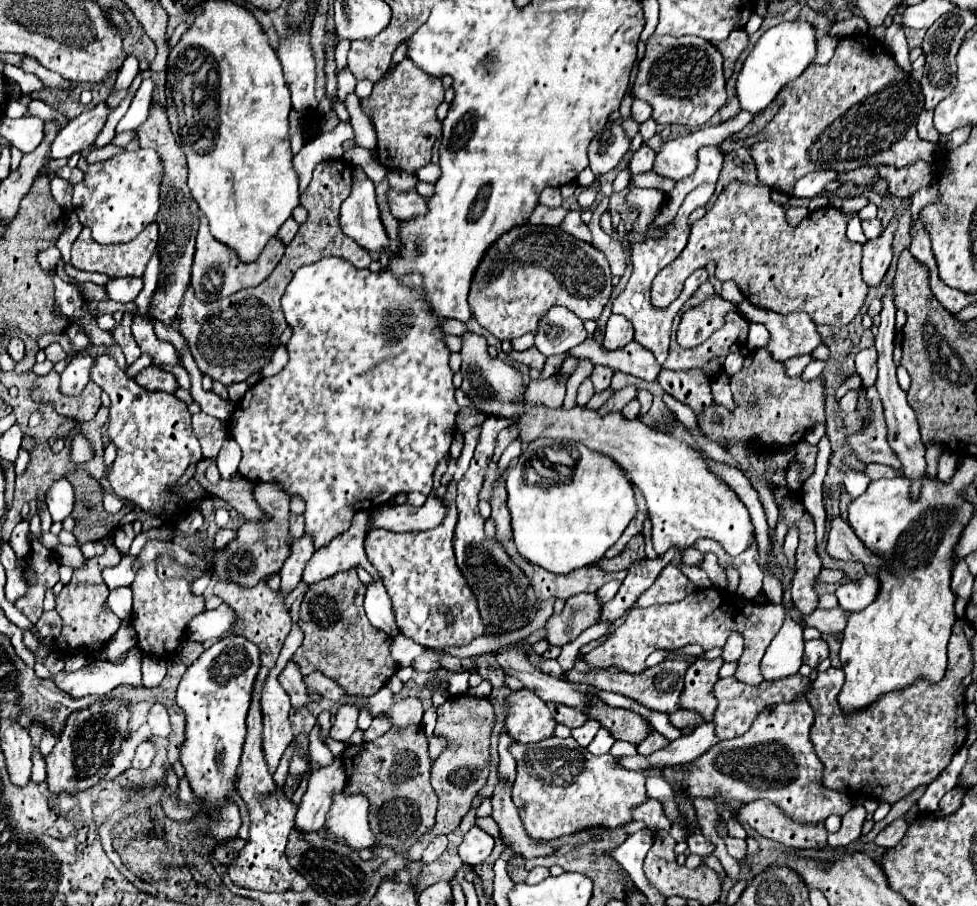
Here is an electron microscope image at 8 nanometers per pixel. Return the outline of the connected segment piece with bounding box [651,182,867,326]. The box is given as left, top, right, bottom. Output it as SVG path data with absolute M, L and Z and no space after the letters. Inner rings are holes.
M731 182L719 194L715 206L693 224L689 242L681 256L677 256L673 264L665 266L655 276L651 284L651 304L657 308L669 306L681 294L683 282L697 268L705 268L707 262L715 260L717 278L721 282L735 280L743 296L763 310L771 310L777 314L805 312L817 326L847 326L849 322L853 322L867 296L867 284L861 280L861 244L851 244L845 236L845 228L851 216L855 216L855 212L845 212L841 208L827 206L811 212L797 228L791 228L785 220L783 208L775 206L771 200L771 191L768 186L747 186Z

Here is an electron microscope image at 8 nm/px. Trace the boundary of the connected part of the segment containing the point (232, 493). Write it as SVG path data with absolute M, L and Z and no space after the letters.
M201 460L197 462L195 470L195 480L211 494L221 500L225 500L229 506L233 506L239 514L245 516L245 520L261 520L261 508L257 508L257 502L253 500L253 484L249 480L237 476L233 480L221 480L217 484L211 484L205 478L205 468L213 460Z

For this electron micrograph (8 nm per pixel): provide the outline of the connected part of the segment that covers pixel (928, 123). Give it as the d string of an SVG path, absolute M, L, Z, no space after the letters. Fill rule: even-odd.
M927 110L921 112L919 122L917 122L917 132L919 132L921 140L929 140L933 144L939 142L939 132L933 126L933 112L927 112Z

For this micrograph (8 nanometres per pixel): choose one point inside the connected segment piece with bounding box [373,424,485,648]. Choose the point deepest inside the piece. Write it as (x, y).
(433, 606)

